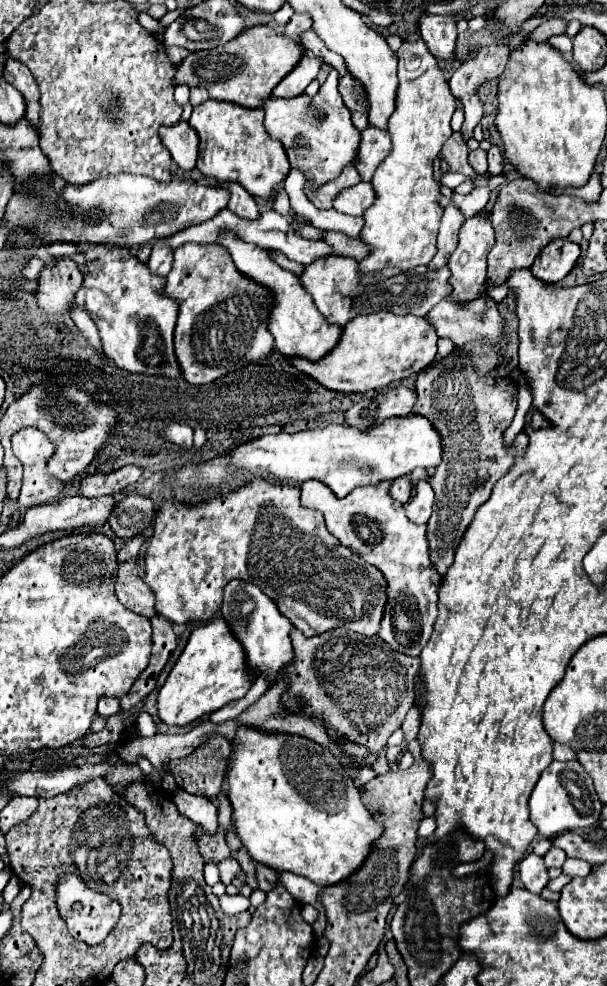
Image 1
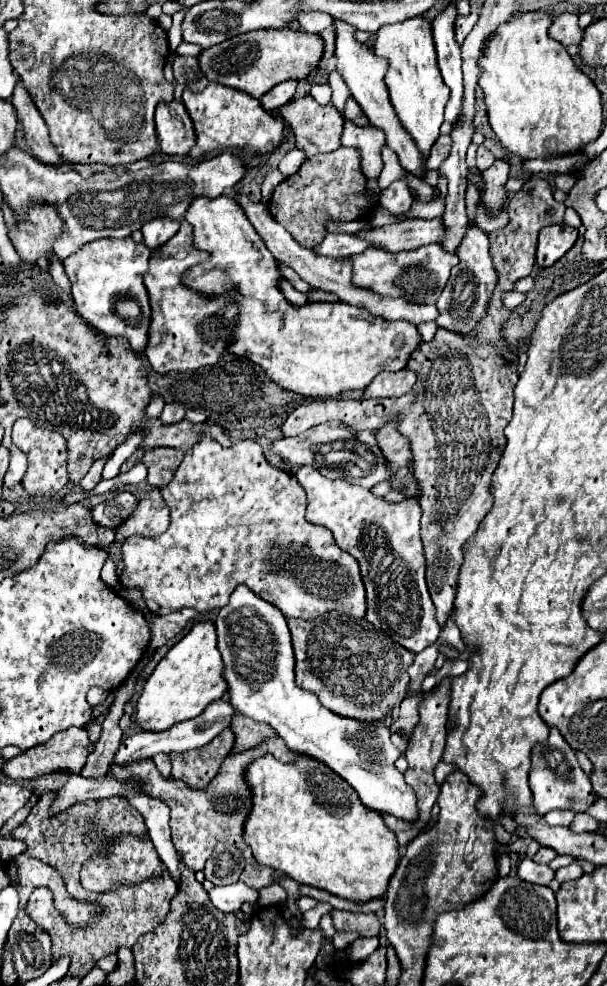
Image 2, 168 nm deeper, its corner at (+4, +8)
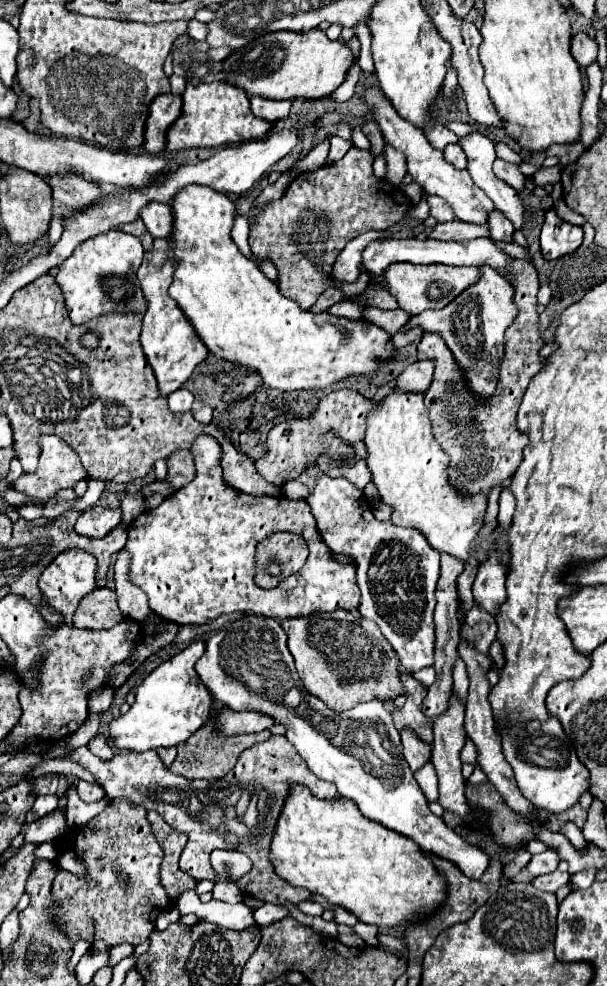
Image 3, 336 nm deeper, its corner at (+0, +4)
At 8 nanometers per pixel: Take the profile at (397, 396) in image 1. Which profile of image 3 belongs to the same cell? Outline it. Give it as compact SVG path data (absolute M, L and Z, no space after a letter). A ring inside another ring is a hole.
M418 360L414 364L410 364L398 378L398 388L400 390L416 390L416 392L426 392L428 386L432 384L432 376L434 376L434 362L432 360Z

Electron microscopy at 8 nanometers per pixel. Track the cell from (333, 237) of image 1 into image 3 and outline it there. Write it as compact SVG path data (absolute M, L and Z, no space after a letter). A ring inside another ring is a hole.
M452 220L446 224L436 224L430 238L436 240L452 240L452 242L464 242L464 240L474 240L474 238L488 238L490 236L490 228L484 226L476 226L476 224L468 224L468 222L460 222L460 220Z

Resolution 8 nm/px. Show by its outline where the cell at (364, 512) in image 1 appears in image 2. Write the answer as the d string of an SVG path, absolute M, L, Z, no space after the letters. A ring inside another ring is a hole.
M302 466L296 478L302 480L302 488L308 494L308 520L326 526L334 534L336 544L350 552L360 564L368 592L366 620L416 654L434 644L440 634L440 624L424 580L426 564L420 542L418 500L386 502L370 490L348 484L344 478L328 480L314 466Z

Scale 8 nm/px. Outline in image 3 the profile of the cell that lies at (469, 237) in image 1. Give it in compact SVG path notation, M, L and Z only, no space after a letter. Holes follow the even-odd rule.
M480 268L482 278L476 286L462 292L452 304L442 310L428 310L418 316L412 316L404 326L404 332L412 328L422 328L424 332L438 332L446 346L450 348L458 368L462 370L468 390L478 398L492 396L498 384L498 370L504 360L504 332L516 318L516 304L512 300L514 288L508 288L508 280L496 276L492 268Z

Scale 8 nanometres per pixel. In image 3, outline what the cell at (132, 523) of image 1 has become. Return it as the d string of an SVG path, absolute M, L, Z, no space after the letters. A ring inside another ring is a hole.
M94 506L94 508L80 514L74 528L80 536L104 538L118 524L120 524L120 508L110 510L110 508L104 508L104 506Z

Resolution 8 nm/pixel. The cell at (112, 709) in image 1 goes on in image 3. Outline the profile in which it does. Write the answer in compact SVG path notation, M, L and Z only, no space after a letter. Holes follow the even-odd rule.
M108 686L92 690L90 696L88 696L88 710L90 710L90 714L106 712L110 708L110 704L112 704L112 694L114 694L114 690L108 688Z

